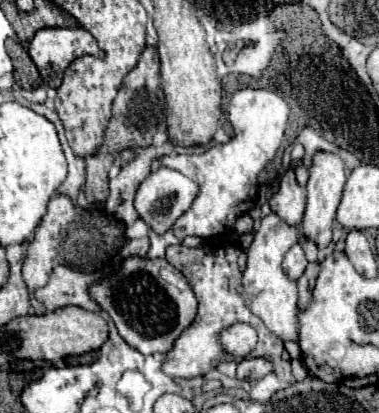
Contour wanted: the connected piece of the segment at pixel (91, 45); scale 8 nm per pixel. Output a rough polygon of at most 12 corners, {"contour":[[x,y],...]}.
{"contour":[[46,27],[30,41],[42,79],[58,89],[82,55],[104,57],[82,27]]}

